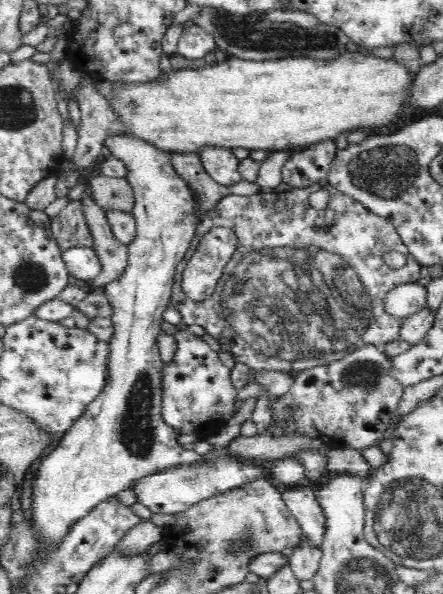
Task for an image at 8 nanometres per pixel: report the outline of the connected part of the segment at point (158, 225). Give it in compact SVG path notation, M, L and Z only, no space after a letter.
M111 132L107 134L102 141L104 145L104 150L108 156L116 157L121 163L125 164L127 168L127 175L125 179L129 183L133 191L133 196L135 199L133 211L131 214L134 216L136 222L136 235L135 239L129 243L128 247L128 264L123 270L121 276L117 279L111 281L103 287L103 291L107 292L111 302L113 303L115 312L112 318L113 326L115 328L115 334L112 335L111 342L108 343L108 357L107 357L107 369L108 369L108 381L104 389L100 391L99 397L96 397L95 401L92 401L85 409L85 413L79 417L77 421L71 426L71 429L67 430L67 433L62 437L62 439L57 443L57 447L43 458L40 462L39 467L34 475L33 480L28 483L27 486L27 503L25 506L29 507L31 514L31 527L33 531L37 533L37 549L35 553L39 555L39 559L49 559L49 555L63 543L63 539L69 535L72 525L79 521L80 518L87 517L88 513L91 513L91 509L95 509L96 505L100 502L107 501L108 498L114 497L117 493L125 491L125 489L131 487L135 481L141 480L142 477L150 476L154 473L162 472L164 469L173 469L176 466L185 465L195 465L196 462L203 462L203 455L195 453L192 448L184 447L177 443L177 435L174 432L174 428L167 425L167 422L162 416L162 363L163 355L160 353L158 348L157 337L161 333L159 328L159 323L162 321L163 312L170 307L170 297L173 293L173 283L174 275L176 272L177 264L183 259L187 249L189 249L192 243L193 237L195 236L196 230L199 228L200 219L202 218L202 207L200 207L200 199L198 199L198 194L194 191L193 187L176 173L174 166L172 165L172 157L167 151L160 151L159 148L155 147L151 143L147 143L147 140L138 139L135 136L121 136L116 132Z

